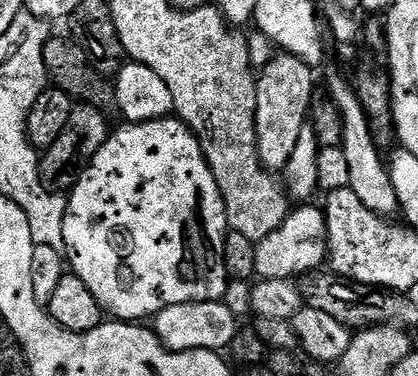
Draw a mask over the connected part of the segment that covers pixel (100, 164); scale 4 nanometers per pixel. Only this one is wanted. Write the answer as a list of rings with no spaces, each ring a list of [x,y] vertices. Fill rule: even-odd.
[[[175,115],[156,118],[153,121],[128,123],[111,134],[107,143],[94,155],[94,159],[84,169],[84,174],[78,179],[78,183],[67,194],[66,215],[62,235],[64,236],[63,256],[70,266],[71,272],[75,273],[90,292],[94,299],[104,308],[109,318],[129,323],[140,323],[148,317],[155,318],[166,307],[174,307],[178,303],[194,303],[195,301],[223,301],[224,292],[229,282],[226,273],[226,264],[223,263],[223,247],[225,234],[228,233],[228,216],[222,195],[218,191],[218,183],[202,155],[202,147],[198,139],[188,130],[188,126]]]

